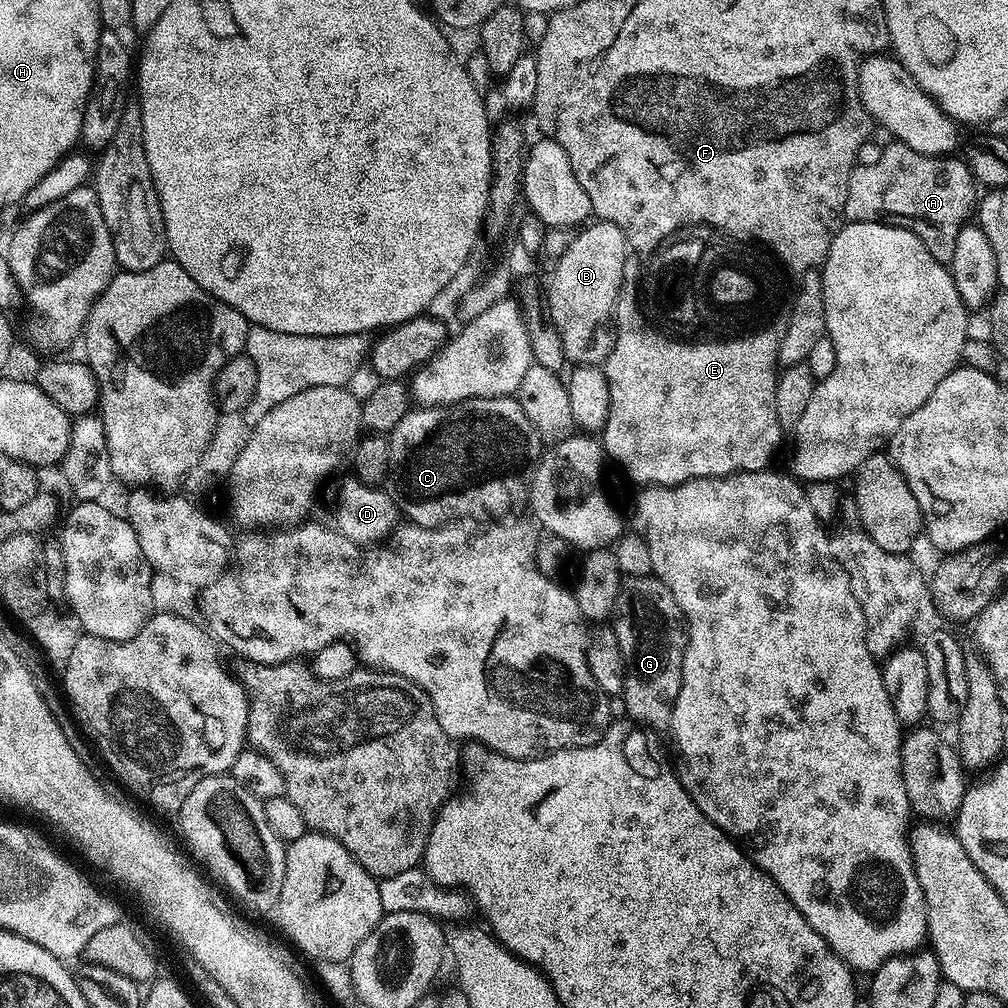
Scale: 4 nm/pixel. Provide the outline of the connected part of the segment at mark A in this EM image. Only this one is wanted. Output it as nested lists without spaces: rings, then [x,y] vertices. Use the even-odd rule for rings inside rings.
[[[888,143],[883,145],[883,152],[877,163],[871,166],[857,164],[848,173],[843,219],[855,222],[879,221],[883,218],[895,228],[913,232],[939,264],[951,265],[962,221],[968,218],[963,216],[968,216],[971,212],[973,215],[974,205],[978,200],[978,184],[972,171],[963,159],[927,156],[918,154],[918,150],[910,150],[910,146],[905,144]]]

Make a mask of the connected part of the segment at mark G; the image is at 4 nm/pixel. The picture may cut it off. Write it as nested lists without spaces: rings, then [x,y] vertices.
[[[655,575],[624,576],[615,600],[614,616],[617,620],[613,619],[610,625],[617,635],[623,660],[622,691],[627,715],[649,729],[667,729],[682,686],[684,651],[688,645],[682,610],[674,594]]]

